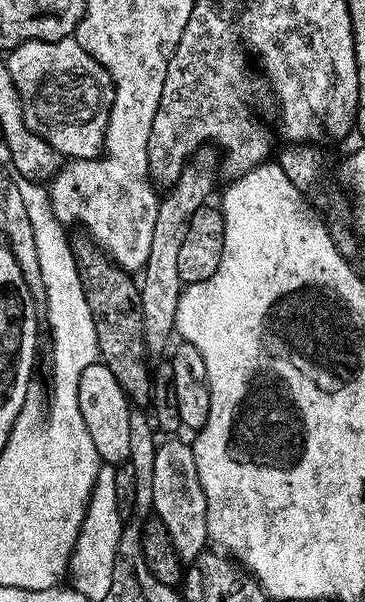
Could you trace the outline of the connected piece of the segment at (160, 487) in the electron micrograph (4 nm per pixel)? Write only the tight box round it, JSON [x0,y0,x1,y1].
[152,437,210,561]

